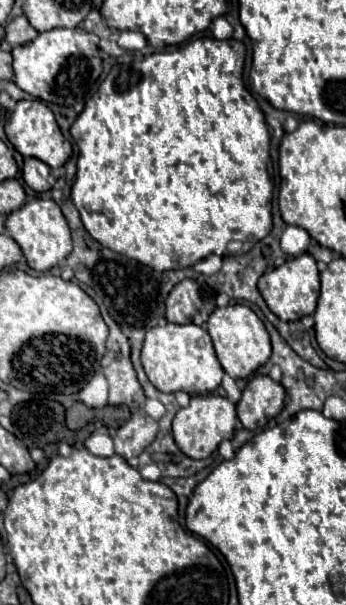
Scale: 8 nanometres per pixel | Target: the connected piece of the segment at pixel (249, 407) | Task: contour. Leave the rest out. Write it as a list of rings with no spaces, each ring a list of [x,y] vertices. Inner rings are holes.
[[[254,375],[242,391],[242,399],[236,405],[238,419],[244,429],[262,429],[272,417],[282,411],[286,391],[280,383],[268,375]]]

